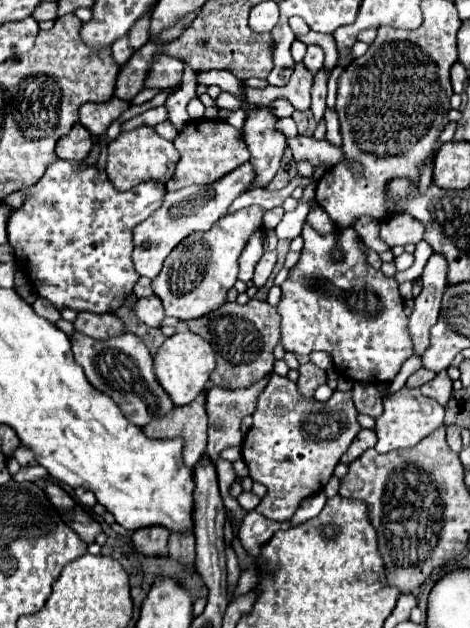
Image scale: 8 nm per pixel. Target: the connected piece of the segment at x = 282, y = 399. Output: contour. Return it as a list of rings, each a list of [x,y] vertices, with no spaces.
[[[276,373],[270,375],[266,389],[258,395],[252,419],[254,419],[252,429],[246,433],[242,443],[242,457],[250,469],[250,477],[266,485],[268,489],[266,497],[262,497],[256,511],[272,521],[290,519],[304,497],[310,497],[324,489],[336,463],[340,461],[340,455],[348,449],[348,445],[360,431],[360,425],[356,421],[356,407],[352,403],[350,391],[348,393],[334,391],[334,395],[324,403],[316,399],[304,399],[302,395],[298,395],[296,383]]]

